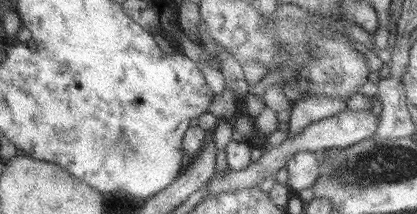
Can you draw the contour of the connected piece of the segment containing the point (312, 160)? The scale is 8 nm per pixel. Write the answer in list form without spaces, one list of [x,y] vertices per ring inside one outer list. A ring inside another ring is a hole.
[[[295,152],[286,162],[287,186],[293,193],[310,188],[319,177],[320,160],[317,152]]]

